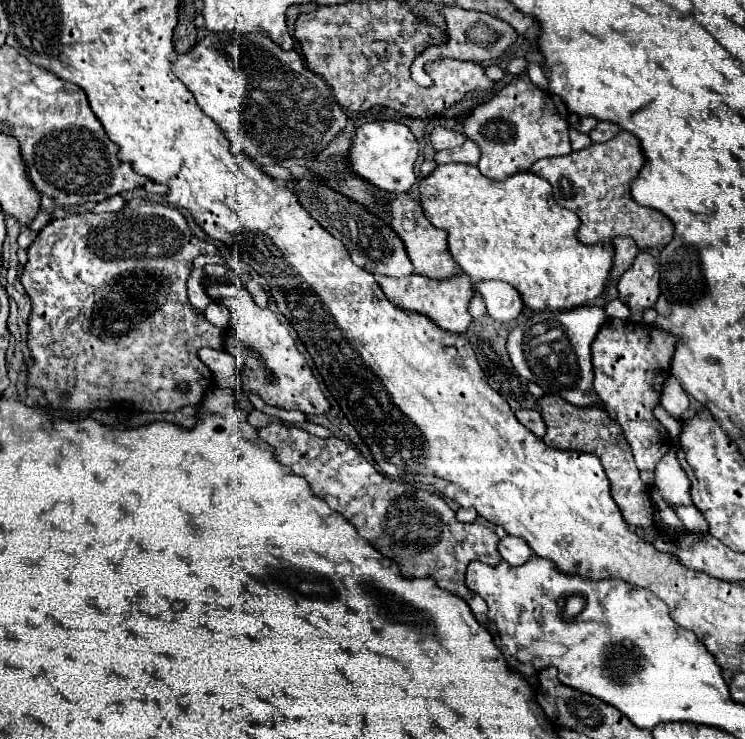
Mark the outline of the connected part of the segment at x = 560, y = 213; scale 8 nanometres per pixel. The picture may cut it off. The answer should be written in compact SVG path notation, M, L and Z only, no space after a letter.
M442 164L420 180L418 190L424 216L436 228L448 232L448 248L454 260L474 282L504 280L522 294L530 310L572 310L602 294L614 260L612 244L600 242L584 246L576 242L576 230L580 226L578 216L572 210L560 208L552 198L550 184L532 172L518 172L498 182L482 176L472 164Z

